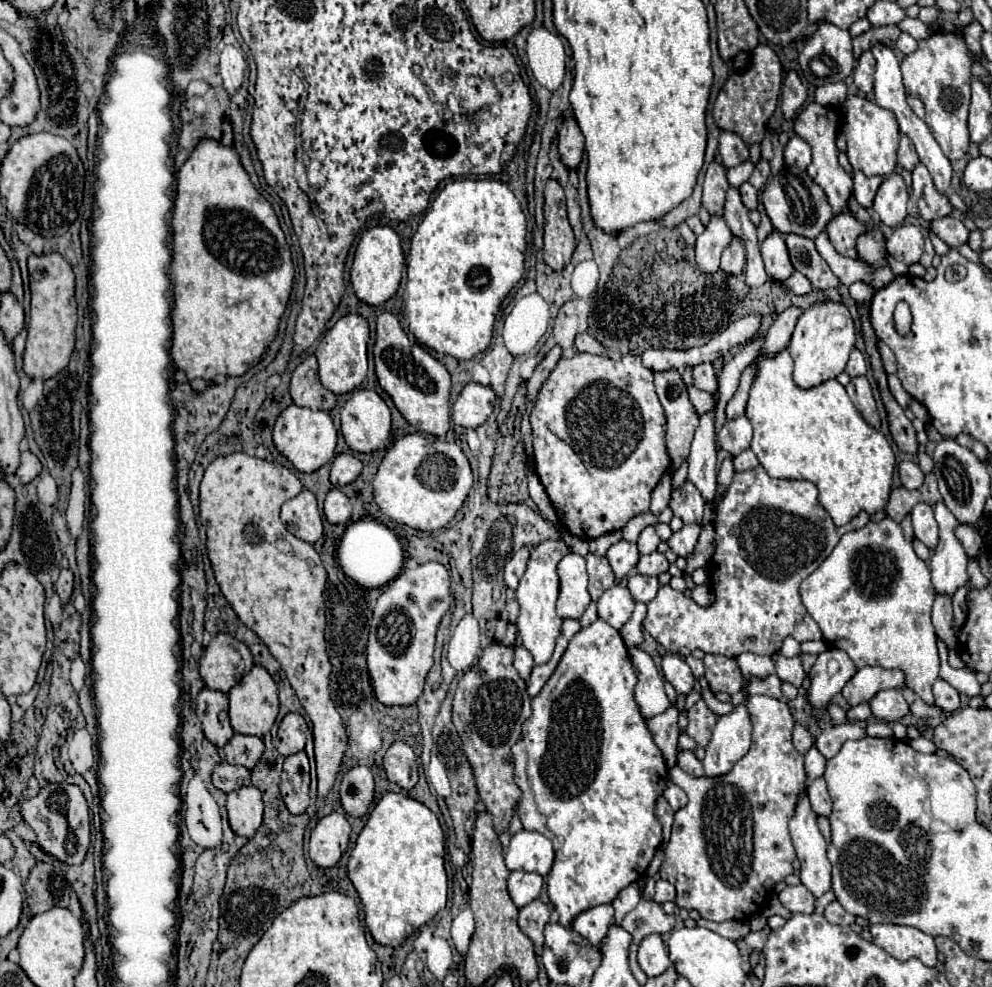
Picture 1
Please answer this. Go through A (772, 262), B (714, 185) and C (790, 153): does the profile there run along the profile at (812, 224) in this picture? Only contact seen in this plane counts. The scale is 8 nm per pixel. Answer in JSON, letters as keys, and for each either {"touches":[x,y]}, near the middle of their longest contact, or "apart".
{"A":{"touches":[779,232]},"B":"apart","C":{"touches":[797,167]}}

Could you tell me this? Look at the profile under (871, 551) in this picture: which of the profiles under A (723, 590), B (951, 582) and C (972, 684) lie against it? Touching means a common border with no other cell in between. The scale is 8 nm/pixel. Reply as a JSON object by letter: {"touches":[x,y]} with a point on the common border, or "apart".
{"A":{"touches":[814,571]},"B":{"touches":[930,578]},"C":{"touches":[938,656]}}

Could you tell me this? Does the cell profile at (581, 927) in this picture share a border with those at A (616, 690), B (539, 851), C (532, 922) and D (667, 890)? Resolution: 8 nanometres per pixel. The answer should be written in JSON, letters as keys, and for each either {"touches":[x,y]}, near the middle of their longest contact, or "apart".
{"A":{"touches":[588,909]},"B":"apart","C":"apart","D":"apart"}

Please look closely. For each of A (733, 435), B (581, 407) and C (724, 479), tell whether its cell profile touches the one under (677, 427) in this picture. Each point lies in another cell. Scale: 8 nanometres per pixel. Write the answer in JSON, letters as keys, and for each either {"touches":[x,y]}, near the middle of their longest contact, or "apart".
{"A":"apart","B":{"touches":[665,420]},"C":"apart"}

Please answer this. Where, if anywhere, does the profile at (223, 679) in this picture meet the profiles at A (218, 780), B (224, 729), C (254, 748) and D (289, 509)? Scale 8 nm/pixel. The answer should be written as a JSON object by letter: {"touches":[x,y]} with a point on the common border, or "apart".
{"A":"apart","B":{"touches":[215,689]},"C":"apart","D":"apart"}

